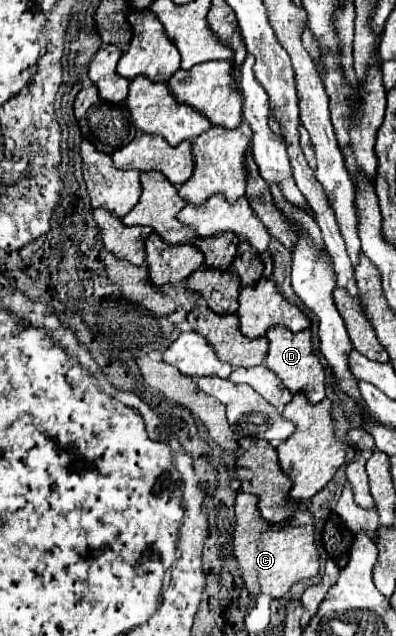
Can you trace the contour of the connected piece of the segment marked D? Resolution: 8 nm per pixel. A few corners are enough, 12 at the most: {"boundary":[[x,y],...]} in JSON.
{"boundary":[[266,331],[266,365],[292,395],[324,399],[310,331]]}

